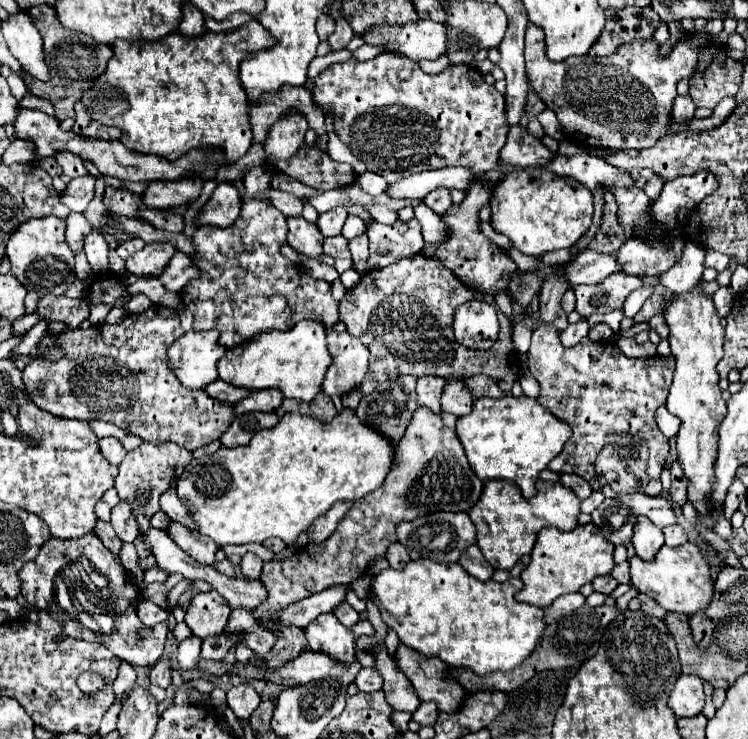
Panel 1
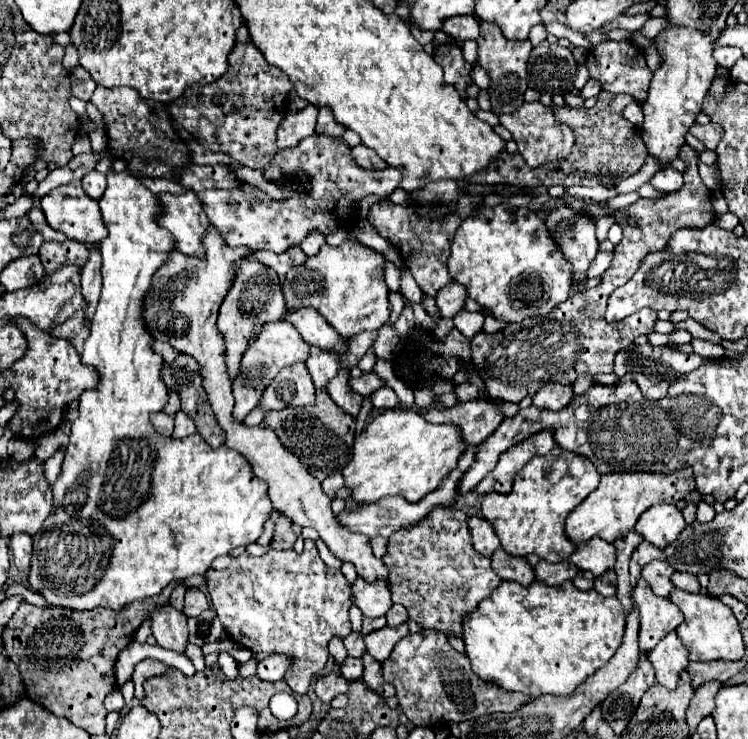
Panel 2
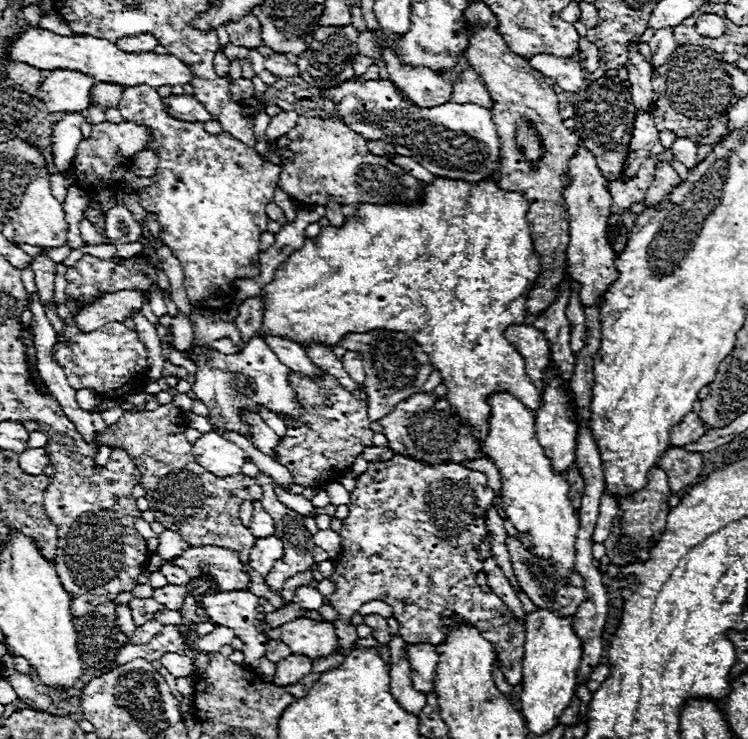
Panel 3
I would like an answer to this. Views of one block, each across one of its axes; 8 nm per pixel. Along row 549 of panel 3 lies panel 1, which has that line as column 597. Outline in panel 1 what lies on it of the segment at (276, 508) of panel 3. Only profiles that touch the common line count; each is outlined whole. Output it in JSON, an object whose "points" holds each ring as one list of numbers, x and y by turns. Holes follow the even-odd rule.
{"points":[[622,272,610,274,602,284,596,286,578,286,574,288,576,312,586,318,590,314,608,314,612,310,622,310,628,294,636,288,642,288,642,278]]}

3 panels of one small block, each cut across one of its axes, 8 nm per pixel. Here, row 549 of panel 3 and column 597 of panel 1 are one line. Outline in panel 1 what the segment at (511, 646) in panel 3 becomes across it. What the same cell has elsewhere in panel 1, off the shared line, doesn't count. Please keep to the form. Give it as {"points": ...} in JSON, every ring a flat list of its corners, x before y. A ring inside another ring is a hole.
{"points":[[538,326,532,334,532,346,530,346,530,374,538,380,540,384,540,396,536,398,544,408,548,408,554,416,558,416,560,420,564,420,570,430,572,430,572,438,564,444,562,452,548,464,548,468,552,468,554,472,568,472,568,474,578,474,584,480,590,482,592,490,602,492,606,498,618,498,622,494,632,494,632,492,642,492,648,496,658,496,662,494,662,484,660,484,660,472,666,464,668,458,668,438,658,430,656,420,654,420,654,412,666,404,666,396,668,396,668,388,672,384,672,374,674,374,674,356,652,356,652,358,644,358,644,360,634,360,628,358,620,352,620,348,616,344,612,344,610,340,600,340,600,342,592,342,590,338,582,340,582,344,576,344,574,348,562,348,558,346,558,330,554,326]]}

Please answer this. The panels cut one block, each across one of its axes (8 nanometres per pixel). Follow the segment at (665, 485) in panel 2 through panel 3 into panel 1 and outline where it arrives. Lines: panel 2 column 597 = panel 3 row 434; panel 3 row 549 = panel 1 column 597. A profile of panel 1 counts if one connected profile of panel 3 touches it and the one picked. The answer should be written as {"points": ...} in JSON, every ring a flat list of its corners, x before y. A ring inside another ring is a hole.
{"points":[[596,524,576,526,574,530,562,532,558,528,544,528,538,532,532,560,522,572,524,588,516,594,518,602,528,602,546,608,562,594,578,592,586,582,592,582,600,574,610,574,614,562,614,544,608,542]]}

